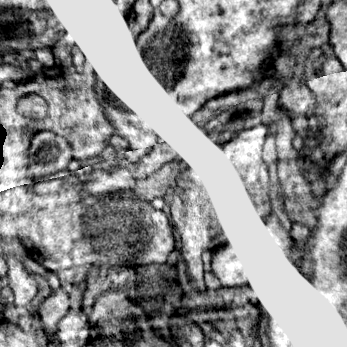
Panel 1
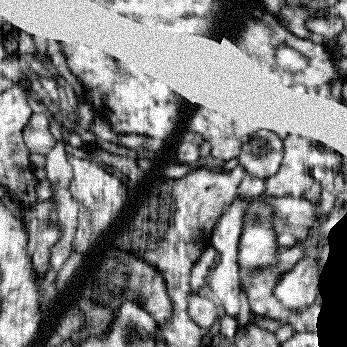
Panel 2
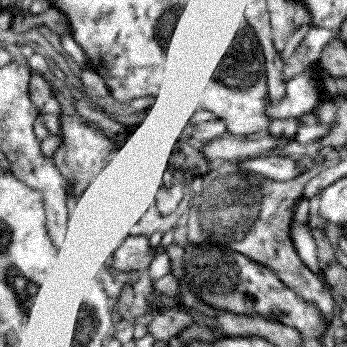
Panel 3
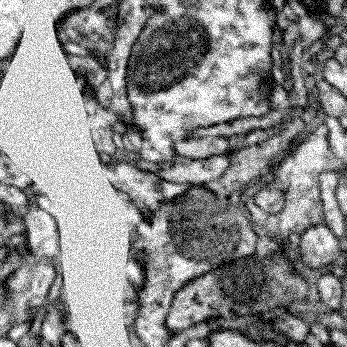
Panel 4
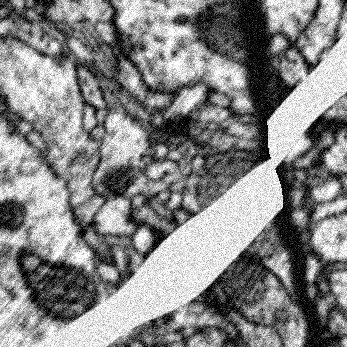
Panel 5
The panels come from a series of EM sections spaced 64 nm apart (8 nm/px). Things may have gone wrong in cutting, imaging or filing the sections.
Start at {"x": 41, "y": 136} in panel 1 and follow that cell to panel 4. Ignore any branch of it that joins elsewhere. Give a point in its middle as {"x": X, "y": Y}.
{"x": 8, "y": 171}

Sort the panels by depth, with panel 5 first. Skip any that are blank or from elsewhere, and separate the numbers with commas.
5, 3, 4, 2, 1

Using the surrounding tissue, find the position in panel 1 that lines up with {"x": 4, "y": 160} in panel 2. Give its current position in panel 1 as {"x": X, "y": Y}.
{"x": 331, "y": 124}

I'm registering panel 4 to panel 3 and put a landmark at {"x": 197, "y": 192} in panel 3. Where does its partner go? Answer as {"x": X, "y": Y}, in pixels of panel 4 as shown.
{"x": 235, "y": 204}

